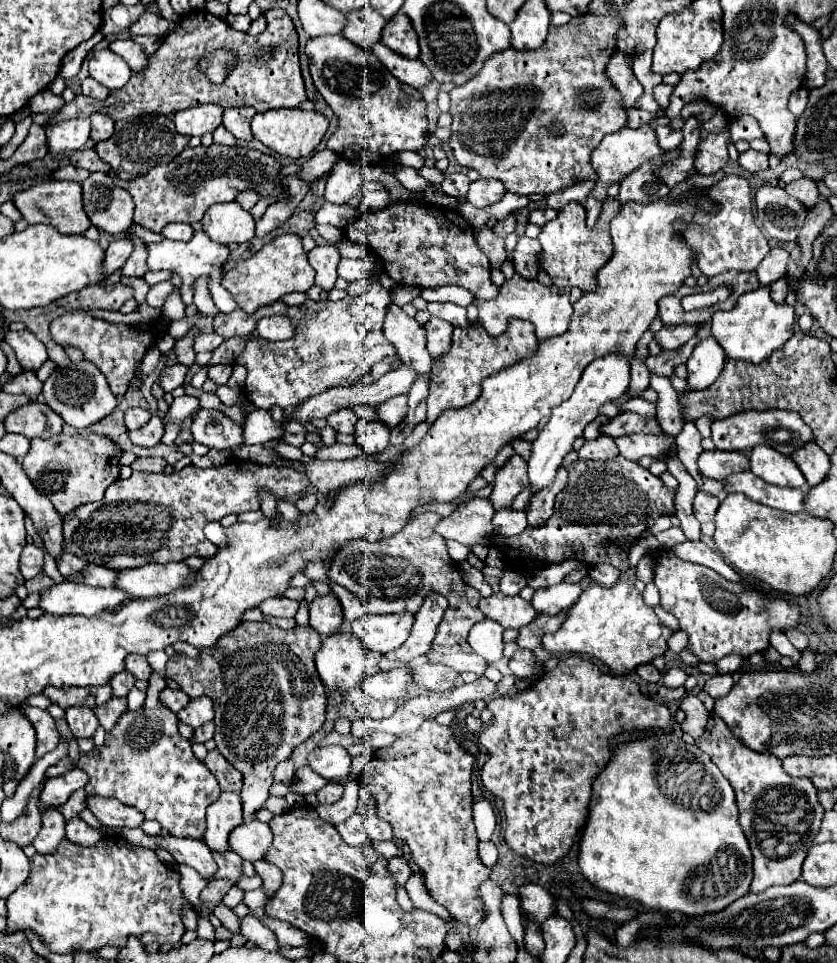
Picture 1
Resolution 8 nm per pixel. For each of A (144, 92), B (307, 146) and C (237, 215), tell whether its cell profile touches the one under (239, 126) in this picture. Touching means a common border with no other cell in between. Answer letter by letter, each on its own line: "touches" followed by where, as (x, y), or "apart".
A: touches (241, 106)
B: touches (250, 125)
C: apart

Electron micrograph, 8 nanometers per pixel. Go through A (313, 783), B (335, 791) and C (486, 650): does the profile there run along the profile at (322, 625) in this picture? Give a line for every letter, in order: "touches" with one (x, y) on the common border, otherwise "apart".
A: apart
B: apart
C: apart

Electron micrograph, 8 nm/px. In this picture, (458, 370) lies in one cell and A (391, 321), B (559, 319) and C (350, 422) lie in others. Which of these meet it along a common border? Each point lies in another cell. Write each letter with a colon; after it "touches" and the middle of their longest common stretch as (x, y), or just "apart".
A: touches (431, 366)
B: touches (506, 327)
C: apart

